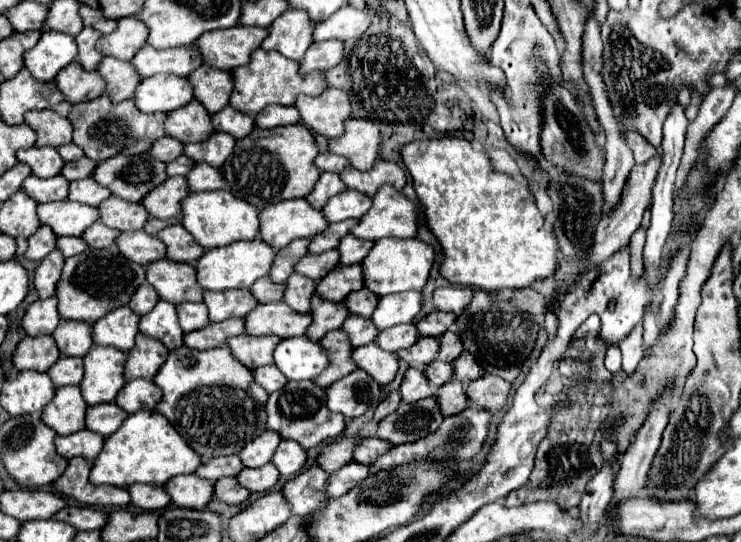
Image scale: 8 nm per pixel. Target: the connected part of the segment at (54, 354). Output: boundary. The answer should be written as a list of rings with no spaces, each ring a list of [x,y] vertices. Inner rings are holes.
[[[51,335],[43,337],[25,337],[19,341],[11,361],[17,371],[47,371],[57,359],[59,359],[59,349],[55,347],[55,341]]]

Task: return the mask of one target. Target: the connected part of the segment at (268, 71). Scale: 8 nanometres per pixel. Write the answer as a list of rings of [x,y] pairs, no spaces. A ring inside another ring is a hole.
[[[255,49],[251,53],[249,65],[241,65],[241,67],[235,67],[231,71],[231,75],[233,75],[233,93],[231,93],[229,105],[233,109],[253,117],[265,105],[293,105],[295,97],[299,93],[319,95],[327,87],[325,79],[323,79],[323,73],[311,73],[307,77],[299,77],[297,69],[299,69],[299,63],[287,61],[281,53]]]

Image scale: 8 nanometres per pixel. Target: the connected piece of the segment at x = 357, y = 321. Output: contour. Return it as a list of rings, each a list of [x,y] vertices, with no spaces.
[[[347,317],[345,323],[341,325],[341,331],[347,335],[347,339],[353,347],[373,343],[379,333],[375,329],[375,325],[371,325],[371,319],[363,319],[363,317]]]

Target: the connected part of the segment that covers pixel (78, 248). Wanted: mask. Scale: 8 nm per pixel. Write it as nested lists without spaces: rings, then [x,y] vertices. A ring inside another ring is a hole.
[[[59,237],[57,239],[57,249],[61,251],[63,257],[71,257],[71,255],[83,253],[87,249],[87,245],[81,237]]]

